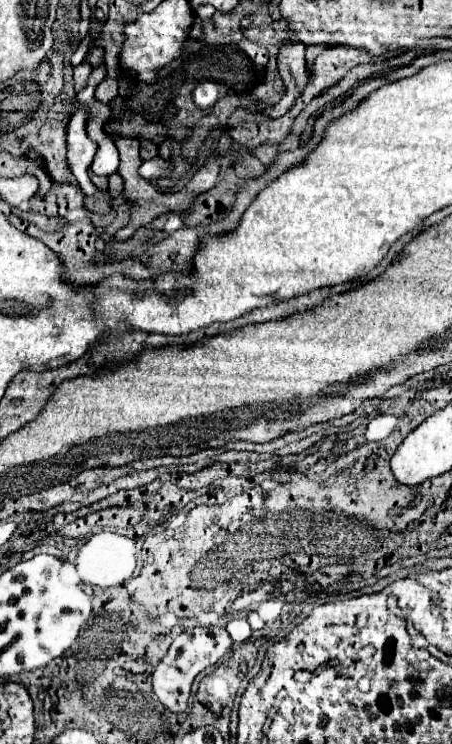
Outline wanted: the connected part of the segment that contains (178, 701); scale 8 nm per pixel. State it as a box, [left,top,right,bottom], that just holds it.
[153,627,231,713]

